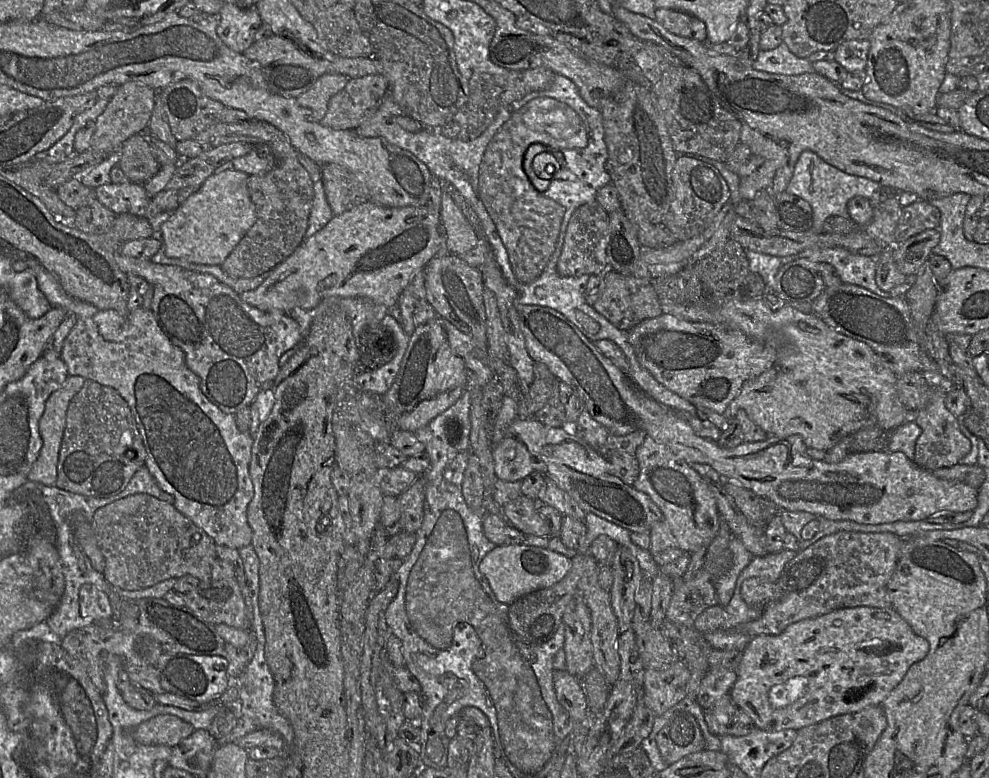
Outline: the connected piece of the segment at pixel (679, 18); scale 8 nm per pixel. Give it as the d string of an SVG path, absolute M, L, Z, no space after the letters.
M658 8L655 20L669 32L691 40L707 43L706 24L686 12Z

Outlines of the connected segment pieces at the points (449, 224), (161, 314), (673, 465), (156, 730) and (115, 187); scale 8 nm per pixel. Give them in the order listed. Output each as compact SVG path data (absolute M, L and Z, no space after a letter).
M447 193L442 194L440 221L450 253L462 255L475 248L480 242L480 235Z
M121 249L115 252L114 258L119 268L126 275L140 276L153 287L154 295L152 299L151 310L153 311L157 323L169 340L184 352L186 365L199 377L200 389L203 394L225 413L235 415L241 409L250 407L257 394L262 389L271 386L274 382L280 370L279 359L282 354L292 348L299 347L303 342L304 338L299 330L299 326L289 314L285 314L280 311L265 312L249 305L248 303L244 302L240 295L236 293L231 287L223 284L211 274L187 270L176 265L158 264L154 263L151 259L128 257L121 253Z
M648 435L638 447L636 457L640 471L633 486L646 493L662 512L662 519L650 530L651 555L668 548L693 553L709 545L719 531L721 516L704 478L669 448Z
M160 715L130 730L131 737L143 745L174 747L190 737L195 729L174 716Z
M127 182L124 184L105 184L95 189L95 195L98 201L106 208L110 209L116 215L133 214L152 219L151 203L152 198L147 195L143 183Z

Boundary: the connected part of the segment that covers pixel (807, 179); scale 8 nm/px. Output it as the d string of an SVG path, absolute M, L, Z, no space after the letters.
M806 150L799 156L785 191L810 204L813 211L813 225L810 230L817 234L823 234L824 223L829 217L850 217L847 203L851 198L861 196L870 199L880 188L881 185L878 182L841 171L825 162L814 152Z

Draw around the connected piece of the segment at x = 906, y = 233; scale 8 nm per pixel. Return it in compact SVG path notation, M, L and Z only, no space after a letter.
M919 199L902 206L894 232L895 242L904 242L925 230L939 229L940 219L939 209L926 200Z

